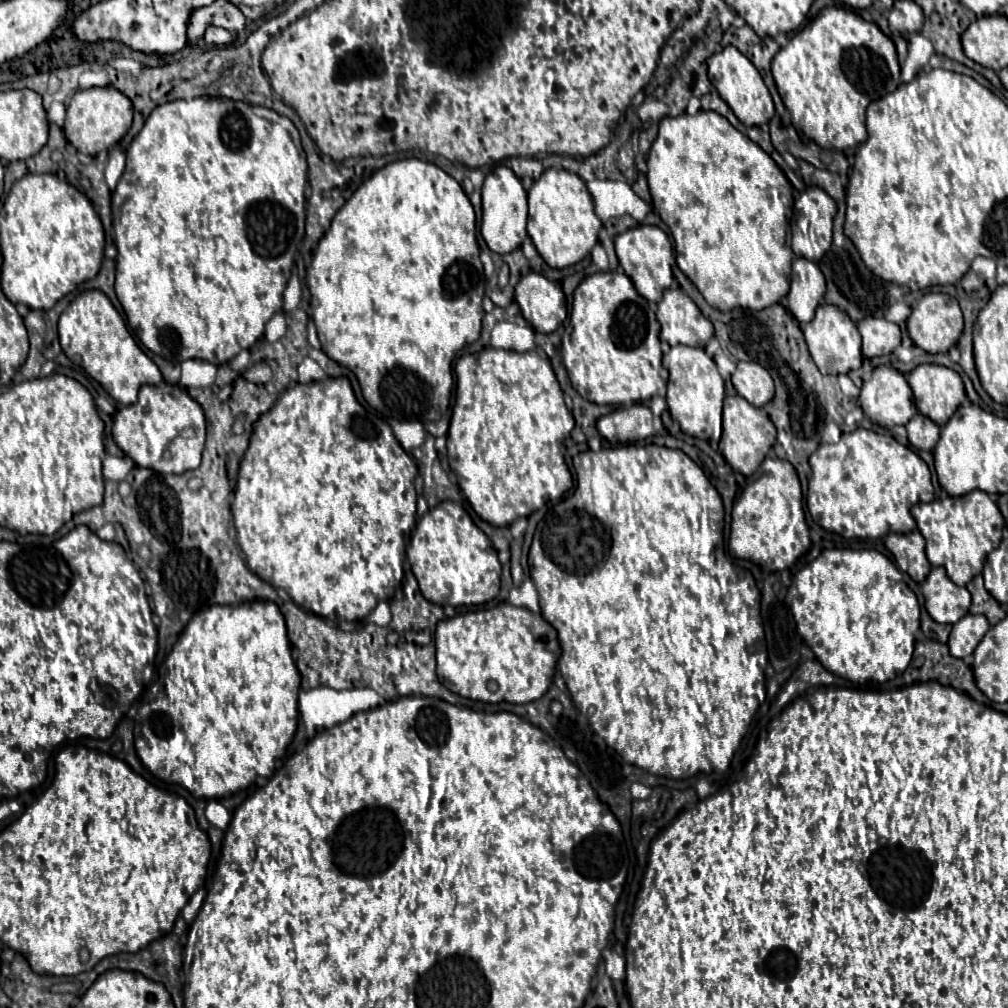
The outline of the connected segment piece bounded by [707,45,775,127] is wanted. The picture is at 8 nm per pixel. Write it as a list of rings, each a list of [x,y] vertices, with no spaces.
[[[733,45],[723,47],[723,51],[713,53],[707,59],[707,73],[709,73],[709,81],[713,83],[713,87],[721,95],[721,99],[733,109],[733,113],[737,115],[737,119],[741,123],[745,123],[749,127],[751,125],[763,125],[775,115],[775,105],[773,105],[771,93],[769,93],[767,85],[763,83],[759,71]]]

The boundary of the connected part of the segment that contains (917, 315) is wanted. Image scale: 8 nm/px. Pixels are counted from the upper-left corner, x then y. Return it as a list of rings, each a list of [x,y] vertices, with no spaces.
[[[927,293],[907,319],[913,343],[927,353],[947,353],[963,333],[963,315],[955,297]]]

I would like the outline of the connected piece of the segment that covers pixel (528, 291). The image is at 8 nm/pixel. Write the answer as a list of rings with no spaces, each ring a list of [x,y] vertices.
[[[527,273],[515,287],[521,315],[539,333],[553,333],[567,318],[565,295],[541,273]]]

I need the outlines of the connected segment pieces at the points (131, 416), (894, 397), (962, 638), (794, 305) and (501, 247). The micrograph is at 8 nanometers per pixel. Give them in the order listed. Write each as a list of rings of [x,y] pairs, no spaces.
[[[171,383],[143,385],[133,405],[119,407],[113,417],[115,443],[139,465],[157,473],[185,473],[201,465],[205,445],[205,415],[201,405],[189,397],[187,389]]]
[[[887,365],[877,367],[871,379],[863,383],[859,405],[865,415],[881,427],[907,425],[915,415],[909,383],[897,369]]]
[[[965,615],[961,617],[955,625],[953,631],[949,635],[949,651],[953,657],[959,659],[967,659],[973,655],[975,647],[979,645],[979,641],[985,637],[987,629],[989,629],[989,621],[983,615]]]
[[[793,259],[793,273],[791,273],[791,291],[787,295],[787,309],[799,323],[807,323],[813,319],[815,309],[825,293],[825,277],[821,269],[805,259]]]
[[[505,165],[495,167],[483,183],[483,223],[481,235],[491,251],[509,253],[527,239],[527,191],[521,179]]]

